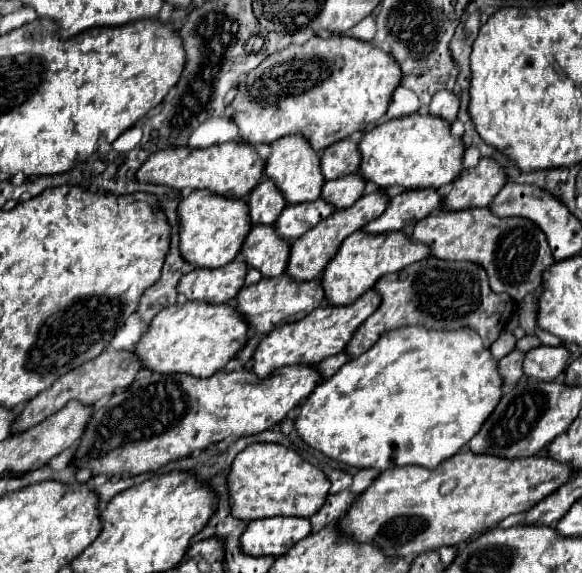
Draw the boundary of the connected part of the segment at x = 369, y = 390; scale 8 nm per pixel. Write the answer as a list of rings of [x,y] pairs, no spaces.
[[[405,326],[405,328],[397,328],[391,332],[385,332],[379,342],[367,350],[365,354],[349,360],[345,366],[341,366],[341,370],[337,374],[333,374],[331,378],[323,380],[313,394],[307,398],[307,402],[301,406],[301,416],[297,418],[295,426],[301,434],[301,438],[311,444],[313,448],[325,452],[329,458],[345,462],[349,466],[355,468],[377,468],[377,470],[389,470],[389,468],[397,468],[397,466],[407,466],[407,464],[419,464],[425,468],[437,468],[441,462],[453,458],[463,446],[469,444],[469,440],[477,434],[477,430],[481,430],[485,418],[489,418],[489,414],[495,410],[497,402],[501,400],[503,394],[503,378],[497,370],[497,360],[491,356],[491,350],[483,346],[481,336],[475,330],[469,328],[461,328],[461,330],[429,330],[423,326]]]

